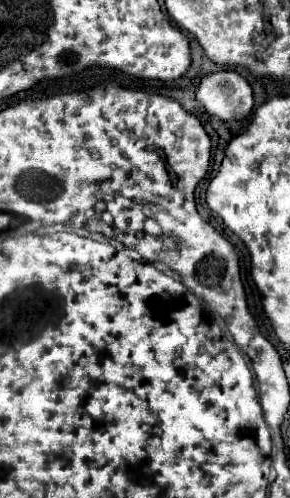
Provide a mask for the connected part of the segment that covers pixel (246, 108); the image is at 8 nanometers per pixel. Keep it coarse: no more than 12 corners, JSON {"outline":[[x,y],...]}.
{"outline":[[234,70],[206,74],[196,98],[216,118],[246,118],[252,88]]}

